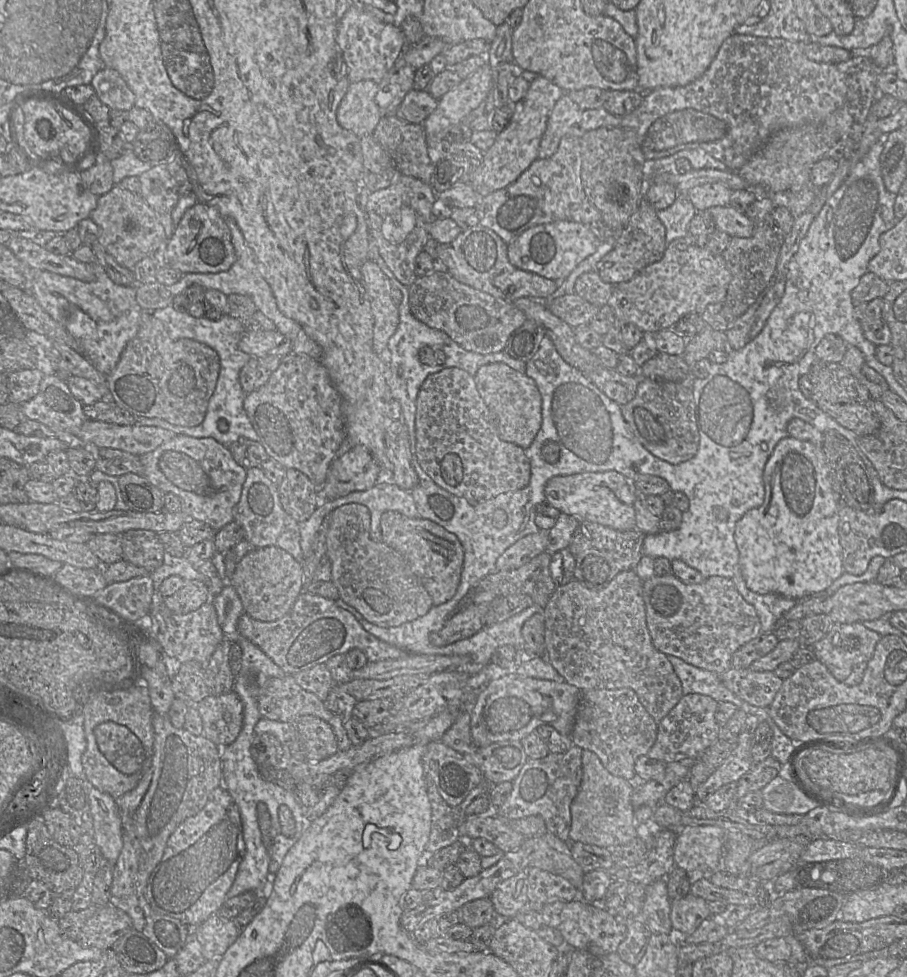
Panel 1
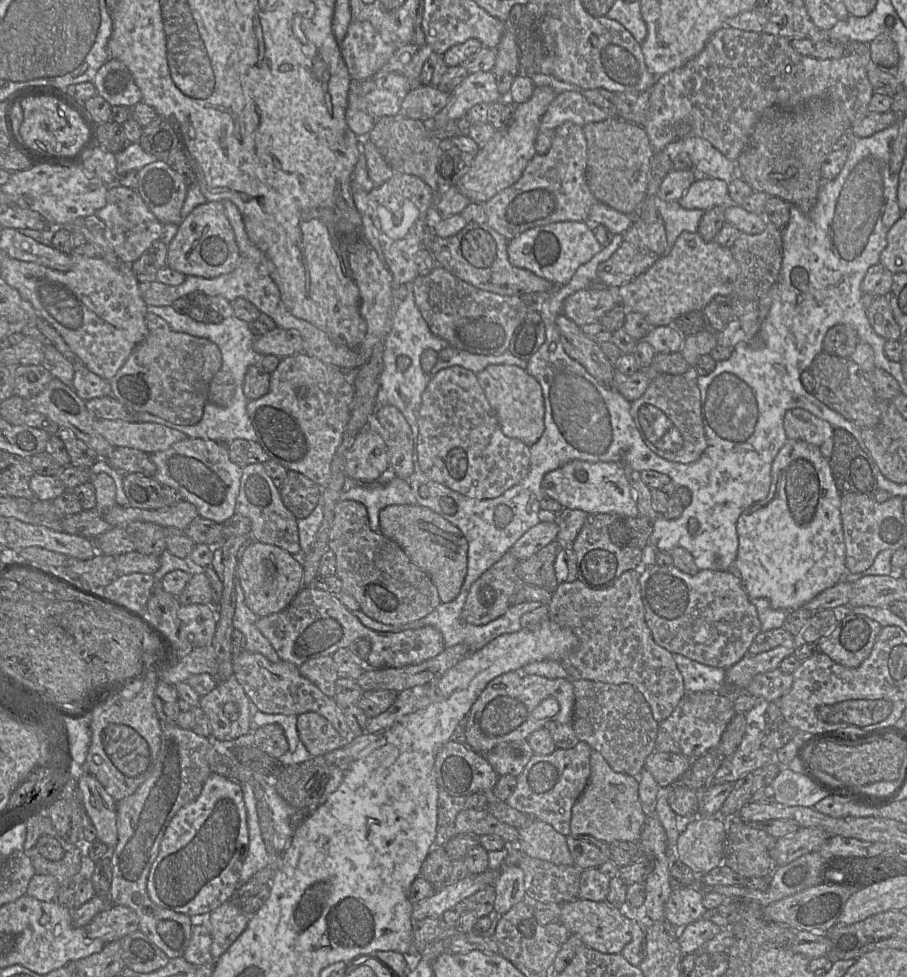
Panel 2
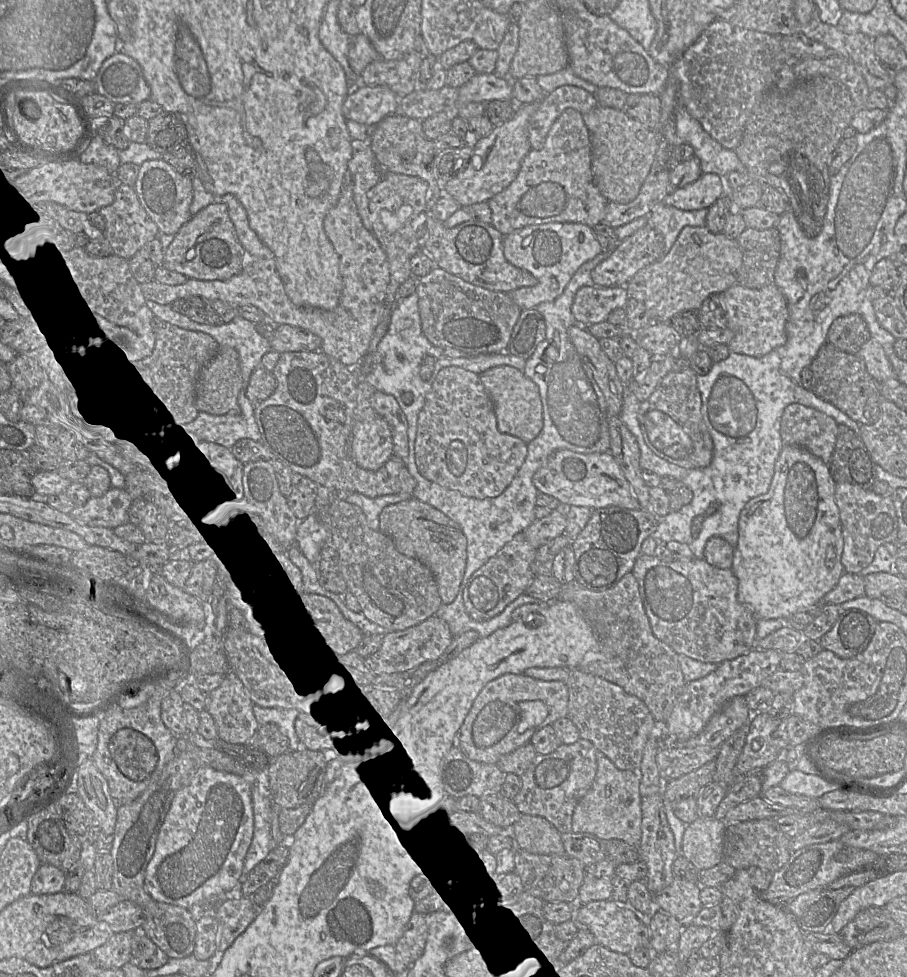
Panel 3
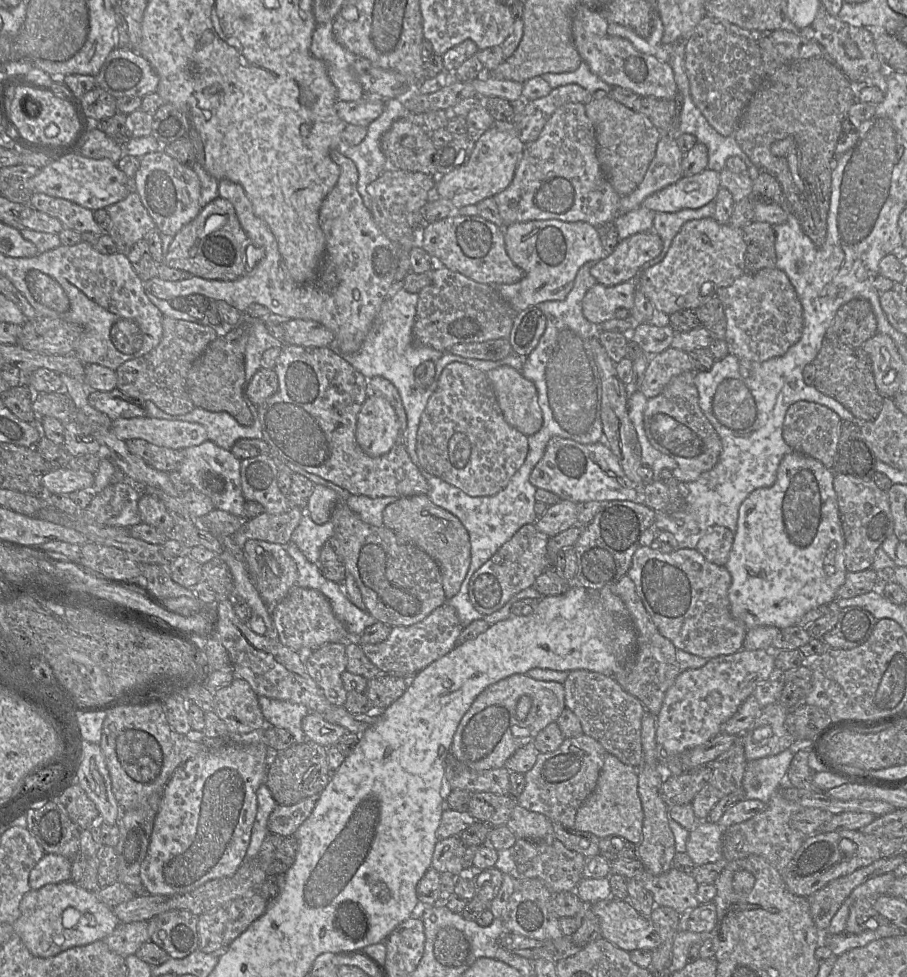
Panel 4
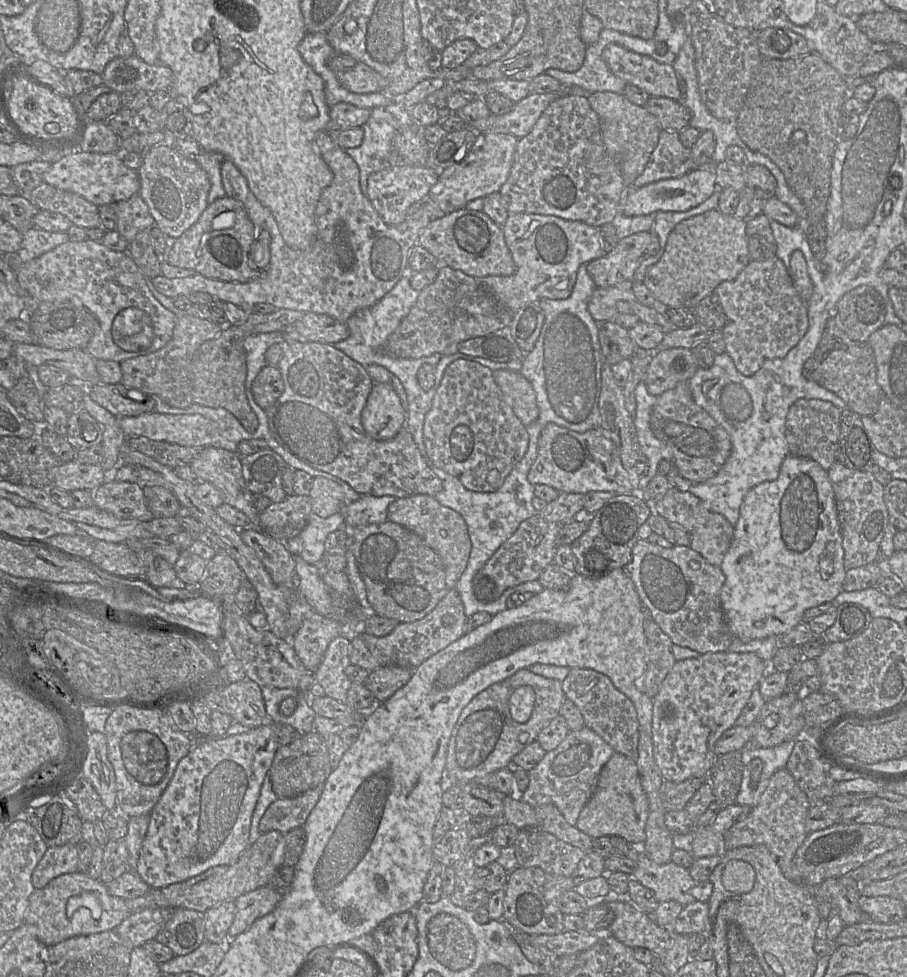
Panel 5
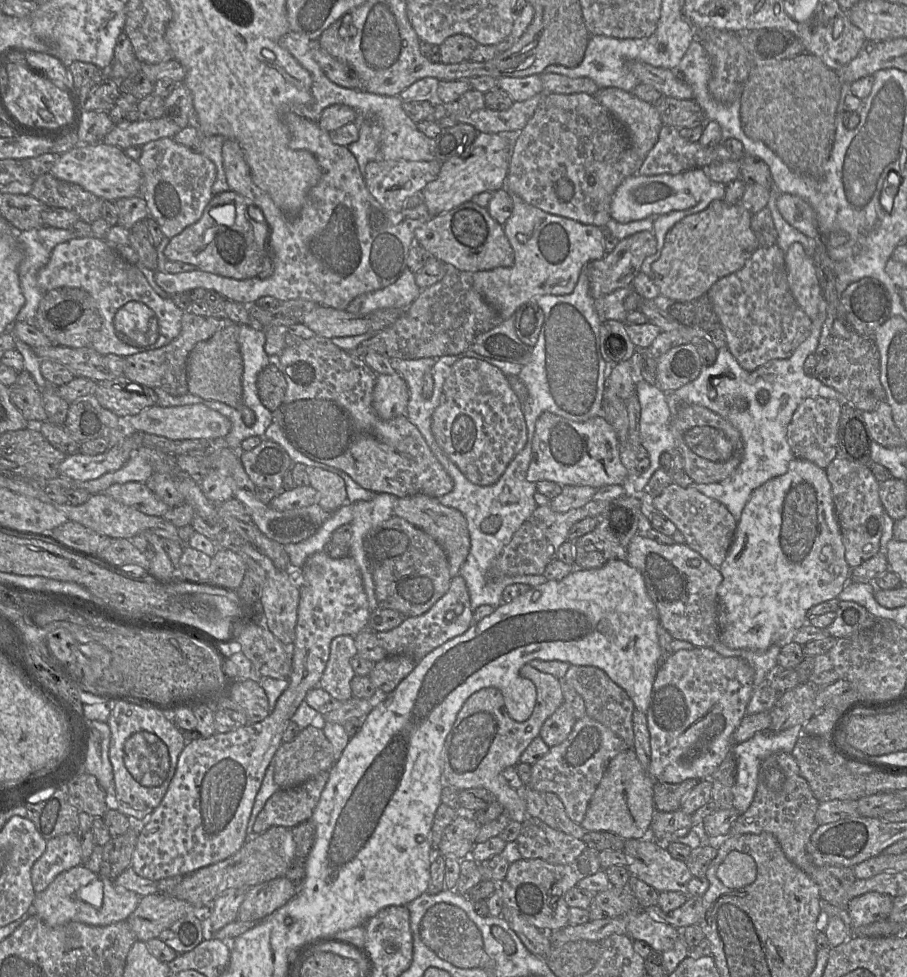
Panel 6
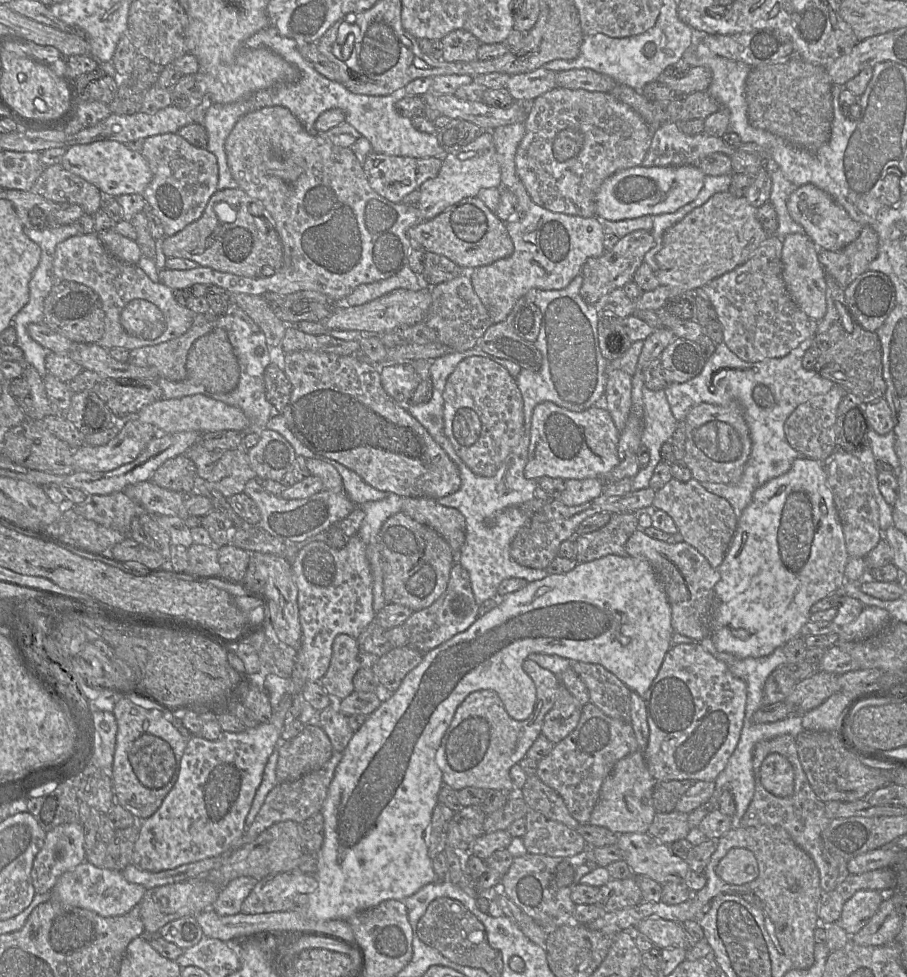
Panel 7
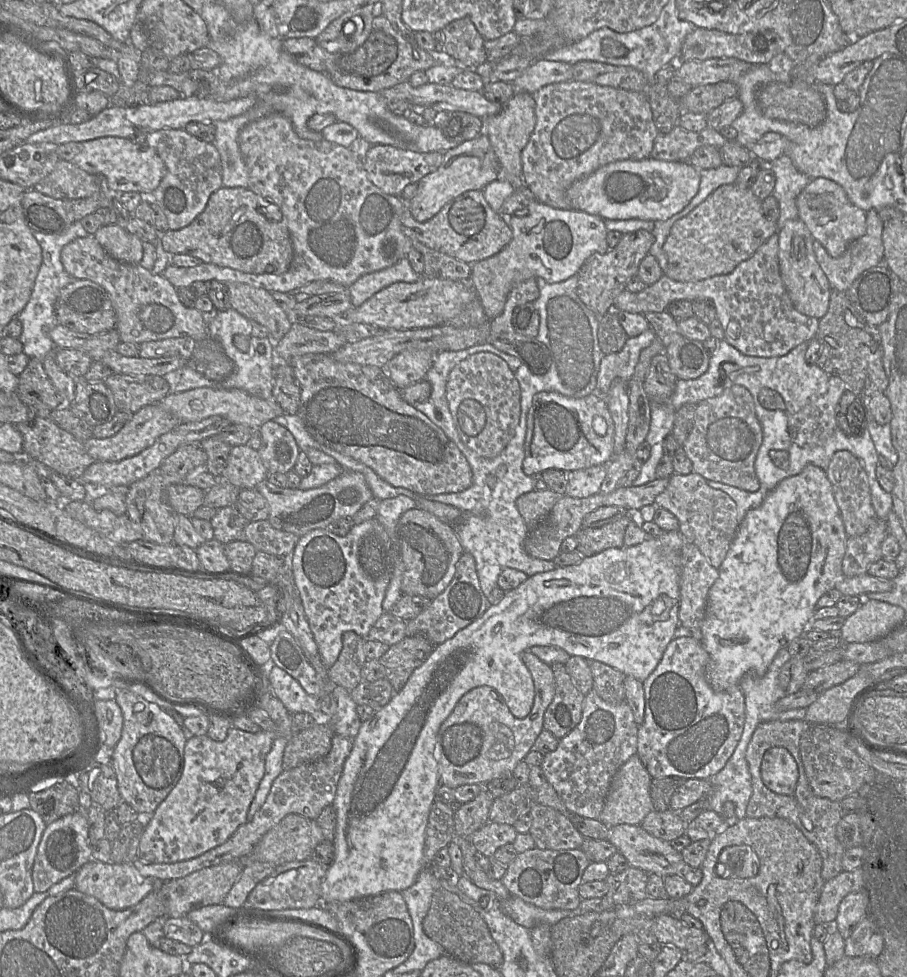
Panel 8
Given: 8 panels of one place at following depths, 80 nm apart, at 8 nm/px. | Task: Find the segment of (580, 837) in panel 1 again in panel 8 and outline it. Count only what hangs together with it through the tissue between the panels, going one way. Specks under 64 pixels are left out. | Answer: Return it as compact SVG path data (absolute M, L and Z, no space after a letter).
M638 754L631 756L612 778L599 820L607 827L619 824L641 825L645 816L654 810L650 794L652 777Z

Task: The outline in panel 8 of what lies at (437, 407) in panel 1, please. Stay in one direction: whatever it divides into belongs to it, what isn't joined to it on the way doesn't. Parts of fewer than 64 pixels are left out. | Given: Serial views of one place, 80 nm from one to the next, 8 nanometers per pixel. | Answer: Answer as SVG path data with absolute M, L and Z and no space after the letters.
M490 352L465 358L449 373L446 397L461 441L480 457L497 457L513 438L521 413L520 386L508 364Z

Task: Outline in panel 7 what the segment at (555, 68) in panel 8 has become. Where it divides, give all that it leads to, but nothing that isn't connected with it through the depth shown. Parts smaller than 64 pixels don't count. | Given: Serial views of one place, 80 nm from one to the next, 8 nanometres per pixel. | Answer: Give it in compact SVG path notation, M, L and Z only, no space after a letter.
M542 66L531 72L511 75L505 87L514 101L532 102L538 96L557 87L556 73Z

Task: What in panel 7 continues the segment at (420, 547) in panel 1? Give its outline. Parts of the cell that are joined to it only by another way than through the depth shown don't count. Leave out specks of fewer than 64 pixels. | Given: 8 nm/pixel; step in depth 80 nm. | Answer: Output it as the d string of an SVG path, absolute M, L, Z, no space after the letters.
M404 497L400 512L441 535L452 550L454 563L459 562L466 532L465 517L459 510L443 506L432 498Z

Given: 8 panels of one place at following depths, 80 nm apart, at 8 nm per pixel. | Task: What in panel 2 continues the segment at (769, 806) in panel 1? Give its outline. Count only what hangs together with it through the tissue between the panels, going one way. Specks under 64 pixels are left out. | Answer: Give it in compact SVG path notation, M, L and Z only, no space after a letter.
M787 767L782 768L771 783L777 804L785 806L814 807L814 805L828 796L804 773L797 773Z

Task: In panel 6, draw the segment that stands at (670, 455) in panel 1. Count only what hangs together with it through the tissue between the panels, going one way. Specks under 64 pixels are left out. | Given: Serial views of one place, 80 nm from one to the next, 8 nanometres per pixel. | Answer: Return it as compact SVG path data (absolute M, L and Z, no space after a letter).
M685 404L671 417L671 432L683 457L683 471L695 484L718 483L729 478L744 453L739 431L726 419L701 405Z

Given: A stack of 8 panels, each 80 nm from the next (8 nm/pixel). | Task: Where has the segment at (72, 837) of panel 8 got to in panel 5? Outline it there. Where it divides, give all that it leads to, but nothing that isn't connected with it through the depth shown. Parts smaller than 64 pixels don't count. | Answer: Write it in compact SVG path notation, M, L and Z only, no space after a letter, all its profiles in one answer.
M77 844L48 847L32 872L34 889L42 889L60 875L78 871L78 860Z

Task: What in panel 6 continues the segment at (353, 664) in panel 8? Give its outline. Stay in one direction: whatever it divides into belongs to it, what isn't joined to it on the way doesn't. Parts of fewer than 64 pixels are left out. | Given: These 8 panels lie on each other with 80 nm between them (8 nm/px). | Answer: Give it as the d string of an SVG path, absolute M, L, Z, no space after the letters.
M342 635L330 643L330 654L319 685L338 701L345 702L352 697L351 680L355 673L351 659L357 655L354 637Z

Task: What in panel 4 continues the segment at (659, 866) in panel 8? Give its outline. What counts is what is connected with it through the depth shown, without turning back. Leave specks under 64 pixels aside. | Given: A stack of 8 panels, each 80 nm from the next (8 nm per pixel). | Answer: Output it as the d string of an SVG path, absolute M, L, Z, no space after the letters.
M675 868L661 875L644 870L634 880L652 893L656 906L670 907L682 915L700 905L697 899L699 884L692 874Z

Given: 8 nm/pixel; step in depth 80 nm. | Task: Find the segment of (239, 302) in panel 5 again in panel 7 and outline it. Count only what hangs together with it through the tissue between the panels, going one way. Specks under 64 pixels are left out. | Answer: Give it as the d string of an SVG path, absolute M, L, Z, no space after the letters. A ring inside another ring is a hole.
M280 106L265 107L260 110L251 112L239 119L234 126L230 135L225 141L225 152L227 156L227 163L230 169L231 175L238 184L238 188L243 190L248 196L261 202L267 213L271 216L273 221L273 227L277 231L282 247L283 247L283 264L280 269L276 271L272 276L269 277L255 277L248 278L237 276L231 273L224 273L213 270L208 267L197 267L191 270L169 270L163 269L158 273L159 280L161 283L172 289L180 290L189 288L195 284L205 284L207 286L218 286L226 290L232 296L237 294L249 294L263 296L265 293L277 293L283 296L299 291L315 291L325 295L333 303L343 302L344 299L351 294L359 285L369 284L377 281L381 281L394 276L398 273L405 265L409 264L409 252L414 244L408 236L408 230L425 221L421 215L419 208L416 205L407 205L403 202L393 203L386 198L375 192L369 185L366 177L363 165L359 162L358 158L350 147L341 147L335 145L324 133L317 133L316 135L309 134L298 119L290 112L289 109ZM271 158L291 159L294 163L300 165L303 168L302 174L299 178L293 182L286 182L283 179L271 175L267 172L267 161Z

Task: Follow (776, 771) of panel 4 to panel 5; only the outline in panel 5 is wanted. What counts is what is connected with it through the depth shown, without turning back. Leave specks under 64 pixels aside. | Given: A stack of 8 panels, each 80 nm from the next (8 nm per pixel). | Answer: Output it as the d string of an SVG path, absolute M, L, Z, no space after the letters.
M792 739L769 748L748 744L741 749L743 774L736 804L750 807L758 804L771 776L786 767L795 741Z

